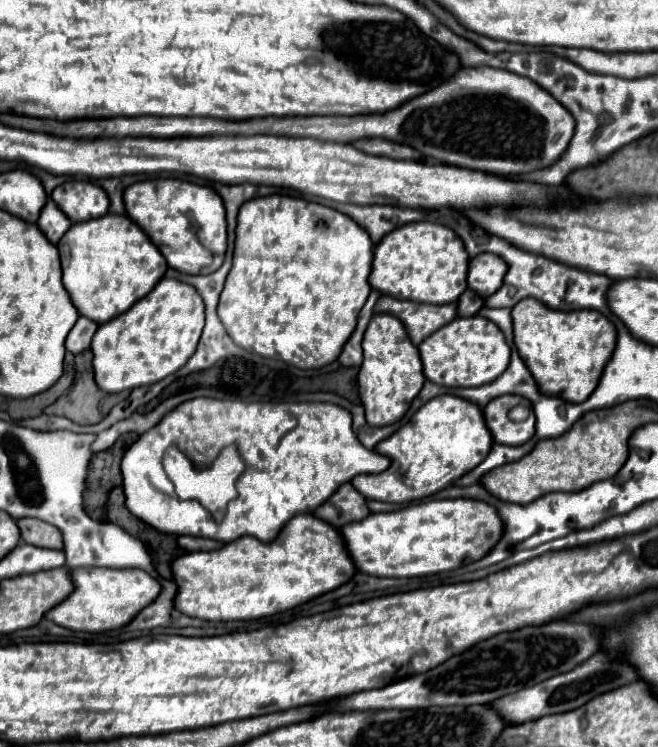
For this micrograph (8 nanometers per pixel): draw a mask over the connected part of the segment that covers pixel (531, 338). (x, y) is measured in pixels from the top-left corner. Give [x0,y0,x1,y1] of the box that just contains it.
[512,299,616,403]

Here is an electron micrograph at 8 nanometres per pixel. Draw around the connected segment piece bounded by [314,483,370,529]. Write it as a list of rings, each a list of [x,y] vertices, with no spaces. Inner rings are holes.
[[[344,483],[332,495],[332,499],[328,499],[328,503],[322,503],[314,511],[314,515],[340,529],[348,523],[354,523],[354,521],[368,517],[370,509],[368,509],[368,499],[364,499],[364,495],[360,495],[352,487],[352,483]]]

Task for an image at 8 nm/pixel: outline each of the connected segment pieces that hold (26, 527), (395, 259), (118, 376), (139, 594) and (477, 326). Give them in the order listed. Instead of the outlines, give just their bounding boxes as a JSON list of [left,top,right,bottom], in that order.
[[18,519,64,551],[370,221,468,303],[92,279,204,393],[46,569,162,633],[420,315,510,387]]

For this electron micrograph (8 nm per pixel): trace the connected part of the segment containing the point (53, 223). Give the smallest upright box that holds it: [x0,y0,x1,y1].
[38,199,72,243]

